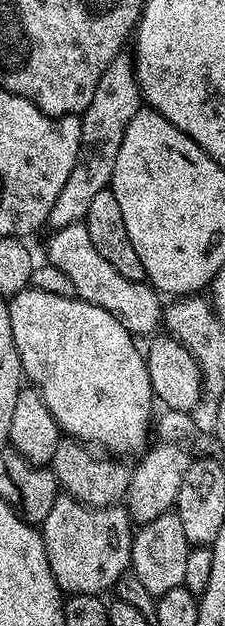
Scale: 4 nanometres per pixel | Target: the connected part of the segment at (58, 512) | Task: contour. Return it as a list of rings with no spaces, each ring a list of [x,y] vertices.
[[[61,496],[53,504],[49,516],[41,523],[41,533],[45,552],[49,560],[49,568],[57,580],[59,589],[64,595],[72,594],[98,594],[106,595],[114,587],[115,581],[125,573],[128,573],[131,565],[131,539],[133,537],[133,523],[126,505],[110,506],[109,508],[97,508],[86,506],[75,498]]]

